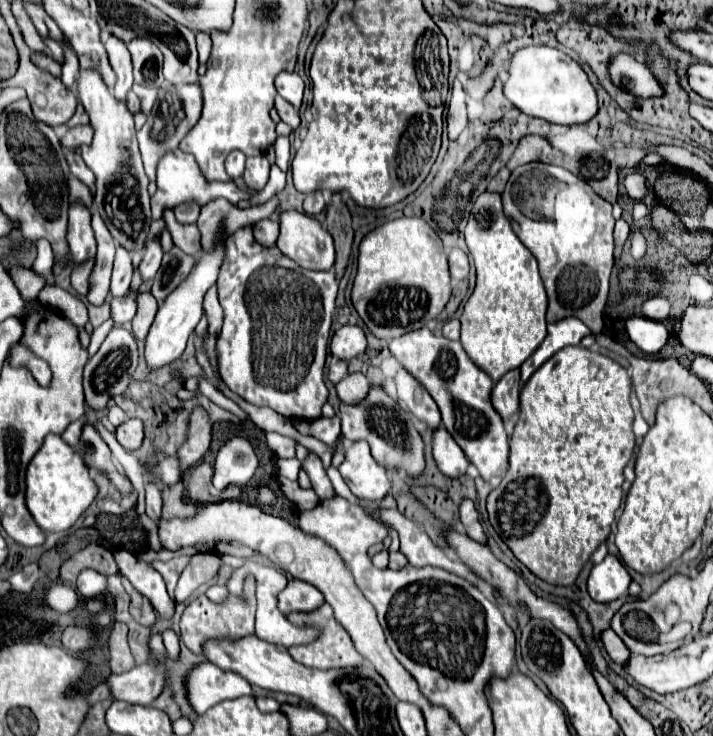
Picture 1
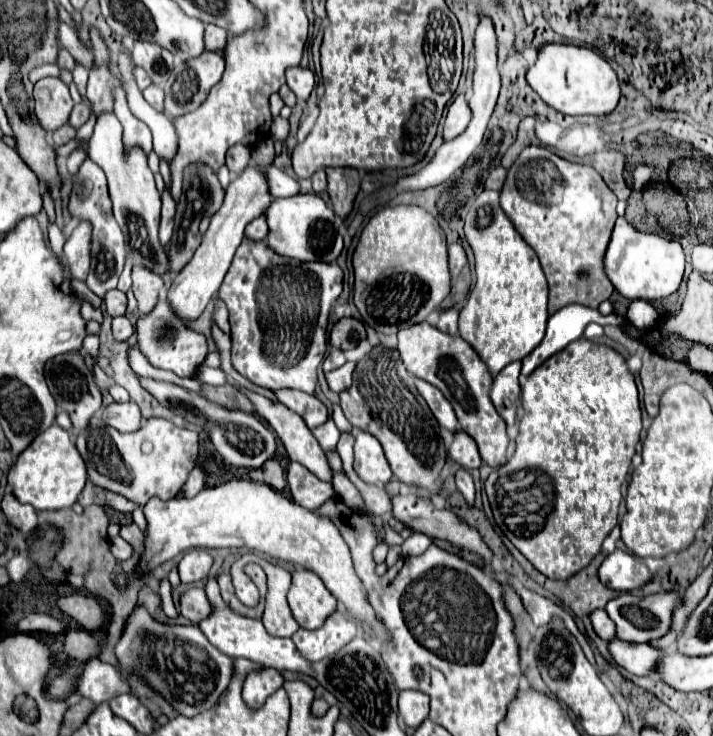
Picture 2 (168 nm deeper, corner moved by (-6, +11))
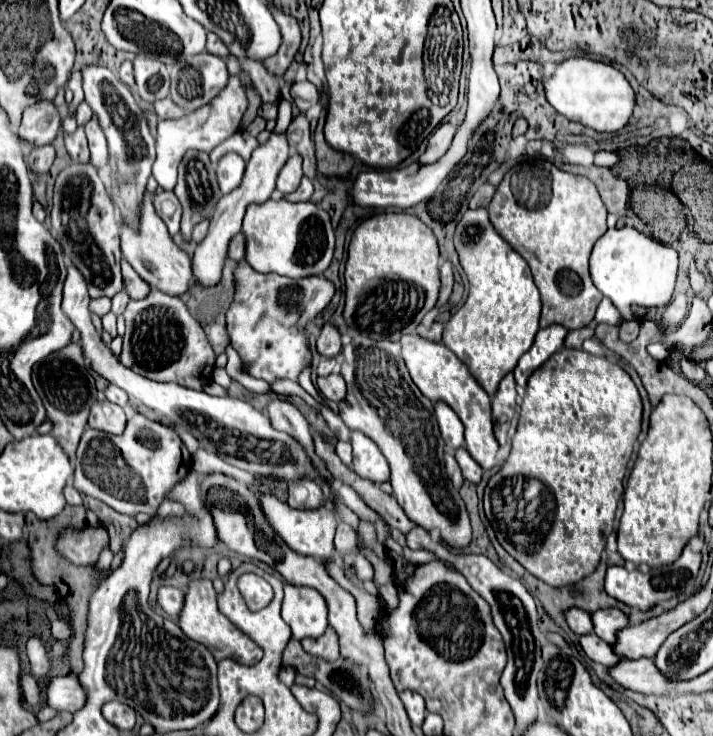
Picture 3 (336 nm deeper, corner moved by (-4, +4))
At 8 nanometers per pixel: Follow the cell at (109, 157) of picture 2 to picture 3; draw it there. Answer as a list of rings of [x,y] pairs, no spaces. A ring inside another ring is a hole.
[[[145,194],[143,212],[139,216],[139,230],[133,230],[127,224],[121,224],[121,252],[125,260],[139,272],[151,288],[157,288],[169,296],[183,296],[195,282],[193,264],[187,252],[183,252],[169,236],[163,220],[153,212],[151,194]]]

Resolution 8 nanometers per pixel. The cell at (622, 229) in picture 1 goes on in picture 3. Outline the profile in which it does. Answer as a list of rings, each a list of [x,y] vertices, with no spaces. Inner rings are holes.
[[[611,228],[595,242],[589,270],[597,290],[611,298],[619,312],[625,312],[631,306],[667,306],[677,278],[677,252],[673,246],[665,246],[635,228]]]

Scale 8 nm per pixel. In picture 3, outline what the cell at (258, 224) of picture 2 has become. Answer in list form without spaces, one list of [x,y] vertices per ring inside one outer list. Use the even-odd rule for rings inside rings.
[[[235,234],[231,240],[229,240],[229,250],[227,250],[227,256],[235,262],[243,260],[245,256],[245,238],[241,234]]]

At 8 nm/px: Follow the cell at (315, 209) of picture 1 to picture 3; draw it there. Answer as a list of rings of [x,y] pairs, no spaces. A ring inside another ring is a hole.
[[[297,114],[289,128],[287,128],[287,140],[291,144],[291,148],[295,148],[295,152],[299,152],[299,156],[303,158],[303,172],[305,176],[313,176],[317,174],[315,170],[315,146],[311,142],[311,130],[309,130],[309,120],[303,114]]]

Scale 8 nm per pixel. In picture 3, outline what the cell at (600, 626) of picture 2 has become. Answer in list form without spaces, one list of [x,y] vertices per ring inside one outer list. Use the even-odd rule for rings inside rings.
[[[567,608],[563,614],[565,614],[565,620],[567,620],[569,628],[571,628],[575,634],[591,632],[589,612],[585,612],[585,610],[581,610],[581,608]]]

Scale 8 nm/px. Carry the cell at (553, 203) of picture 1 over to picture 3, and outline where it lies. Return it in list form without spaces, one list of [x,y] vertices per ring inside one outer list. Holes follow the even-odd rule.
[[[523,160],[505,174],[503,182],[497,186],[493,194],[487,212],[493,228],[501,234],[503,240],[509,242],[509,246],[517,254],[521,254],[527,260],[531,268],[543,304],[539,328],[547,328],[551,324],[561,324],[567,330],[587,326],[593,320],[595,310],[603,298],[589,276],[589,252],[595,240],[607,230],[607,210],[599,198],[595,184],[585,176],[563,172],[547,160]]]

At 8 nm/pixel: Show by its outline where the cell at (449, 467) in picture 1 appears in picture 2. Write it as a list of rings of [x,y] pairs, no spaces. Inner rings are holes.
[[[461,429],[455,431],[453,443],[449,445],[449,457],[459,463],[463,469],[477,469],[481,465],[481,457],[473,437],[467,437]]]

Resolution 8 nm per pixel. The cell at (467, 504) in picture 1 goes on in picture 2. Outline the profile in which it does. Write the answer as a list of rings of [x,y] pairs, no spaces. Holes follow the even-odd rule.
[[[459,469],[457,475],[455,475],[455,481],[457,481],[457,489],[463,493],[467,505],[473,507],[475,505],[475,485],[473,485],[473,477],[465,469]]]

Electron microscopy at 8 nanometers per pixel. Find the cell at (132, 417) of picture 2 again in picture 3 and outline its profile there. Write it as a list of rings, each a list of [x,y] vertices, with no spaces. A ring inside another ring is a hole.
[[[103,400],[93,404],[87,426],[101,432],[109,432],[109,434],[121,434],[125,430],[125,420],[127,416],[121,406],[115,406],[109,400]]]

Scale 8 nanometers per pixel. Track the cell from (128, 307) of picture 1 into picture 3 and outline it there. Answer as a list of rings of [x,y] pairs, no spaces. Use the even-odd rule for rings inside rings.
[[[95,298],[95,300],[91,300],[89,310],[93,314],[97,314],[97,316],[103,316],[103,314],[107,314],[111,310],[111,300],[109,298]]]

